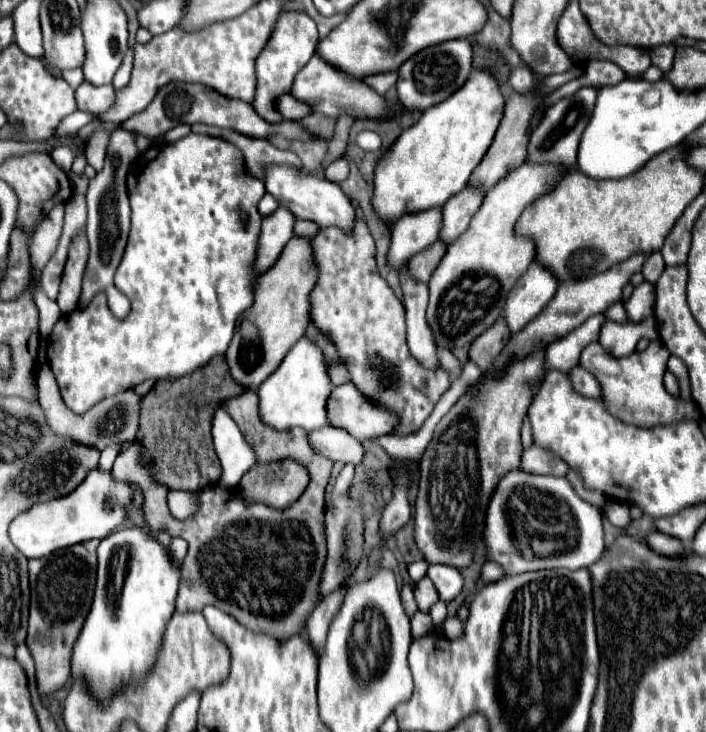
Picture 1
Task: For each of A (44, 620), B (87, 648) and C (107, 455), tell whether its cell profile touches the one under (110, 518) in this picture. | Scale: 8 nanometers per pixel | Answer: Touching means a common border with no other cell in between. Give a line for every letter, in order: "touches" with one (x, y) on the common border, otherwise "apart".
A: touches (63, 548)
B: touches (108, 535)
C: touches (102, 467)

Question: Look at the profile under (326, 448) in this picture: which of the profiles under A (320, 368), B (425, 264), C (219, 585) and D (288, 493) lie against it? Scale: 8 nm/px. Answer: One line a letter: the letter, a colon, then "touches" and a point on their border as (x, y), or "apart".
A: touches (319, 428)
B: apart
C: touches (317, 450)
D: apart

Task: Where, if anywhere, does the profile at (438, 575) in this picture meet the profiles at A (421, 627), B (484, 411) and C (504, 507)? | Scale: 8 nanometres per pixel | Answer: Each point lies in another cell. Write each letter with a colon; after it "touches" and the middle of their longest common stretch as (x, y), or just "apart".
A: apart
B: touches (445, 564)
C: apart

